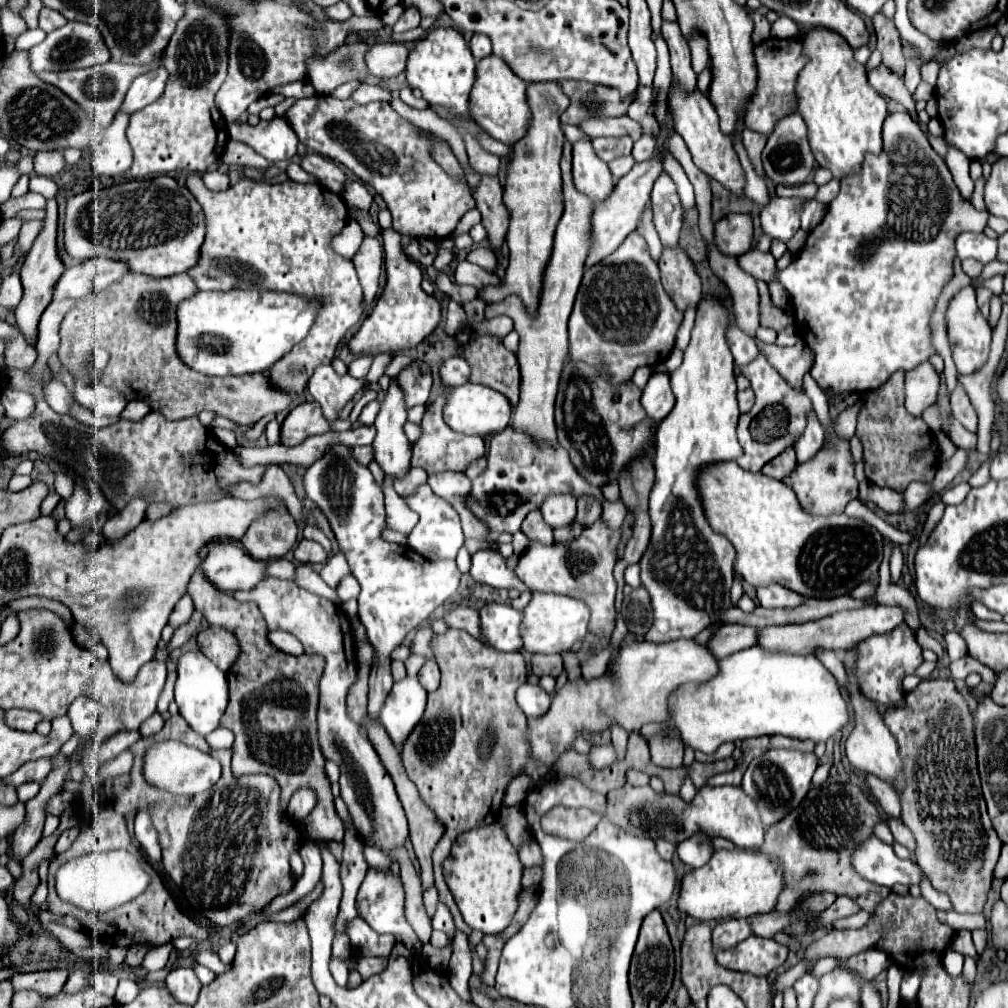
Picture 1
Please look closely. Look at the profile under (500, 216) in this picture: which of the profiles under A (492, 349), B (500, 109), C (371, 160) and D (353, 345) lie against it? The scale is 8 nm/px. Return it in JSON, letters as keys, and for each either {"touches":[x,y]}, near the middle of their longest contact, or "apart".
{"A":"apart","B":"apart","C":{"touches":[472,197]},"D":"apart"}

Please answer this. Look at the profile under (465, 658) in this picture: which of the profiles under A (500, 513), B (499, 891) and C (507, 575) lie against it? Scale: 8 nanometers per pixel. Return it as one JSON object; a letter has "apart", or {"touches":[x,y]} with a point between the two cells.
{"A":"apart","B":{"touches":[444,875]},"C":"apart"}

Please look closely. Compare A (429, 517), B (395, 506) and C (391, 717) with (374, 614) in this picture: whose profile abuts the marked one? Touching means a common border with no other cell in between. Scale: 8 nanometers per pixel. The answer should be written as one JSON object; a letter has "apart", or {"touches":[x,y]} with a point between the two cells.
{"A":{"touches":[416,551]},"B":{"touches":[384,505]},"C":{"touches":[385,700]}}

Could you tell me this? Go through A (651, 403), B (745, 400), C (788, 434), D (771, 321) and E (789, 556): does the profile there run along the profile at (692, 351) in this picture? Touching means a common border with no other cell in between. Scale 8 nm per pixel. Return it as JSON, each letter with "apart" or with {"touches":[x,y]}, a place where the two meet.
{"A":{"touches":[674,399]},"B":{"touches":[737,402]},"C":{"touches":[737,438]},"D":"apart","E":{"touches":[706,516]}}

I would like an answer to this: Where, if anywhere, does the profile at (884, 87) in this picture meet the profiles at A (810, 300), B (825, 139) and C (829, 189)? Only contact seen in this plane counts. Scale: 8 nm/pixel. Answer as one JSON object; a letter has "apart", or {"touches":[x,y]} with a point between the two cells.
{"A":{"touches":[911,117]},"B":{"touches":[875,89]},"C":"apart"}

